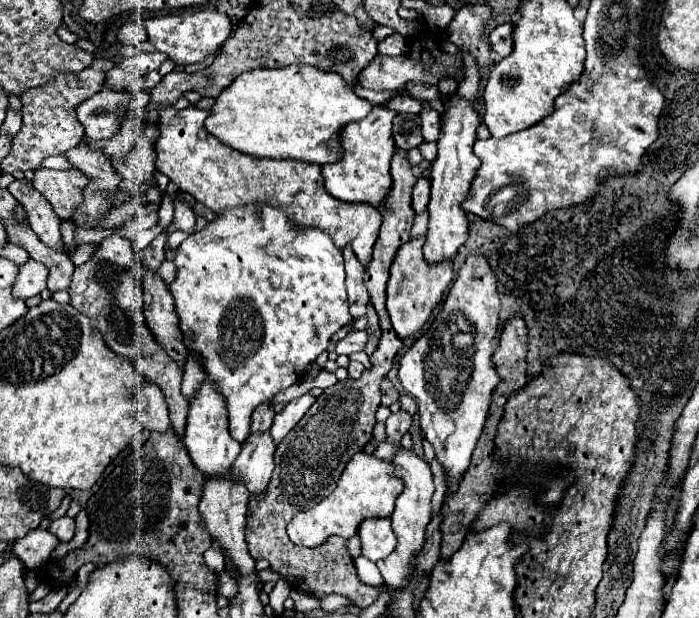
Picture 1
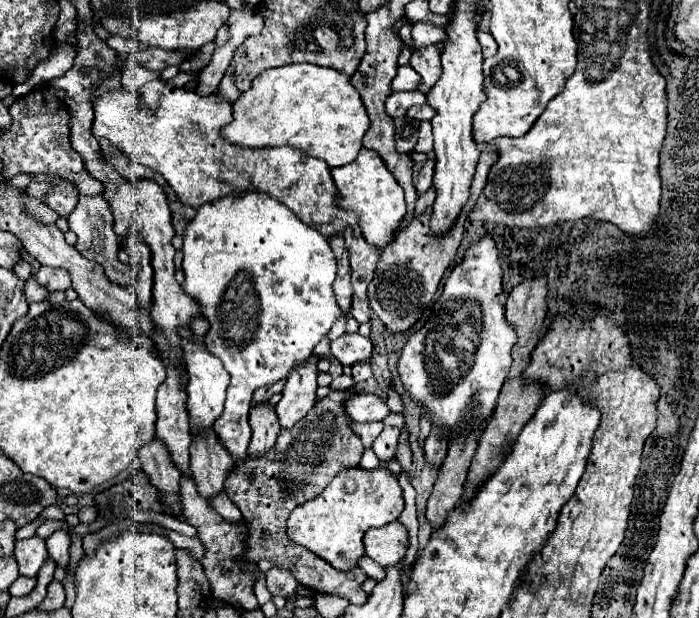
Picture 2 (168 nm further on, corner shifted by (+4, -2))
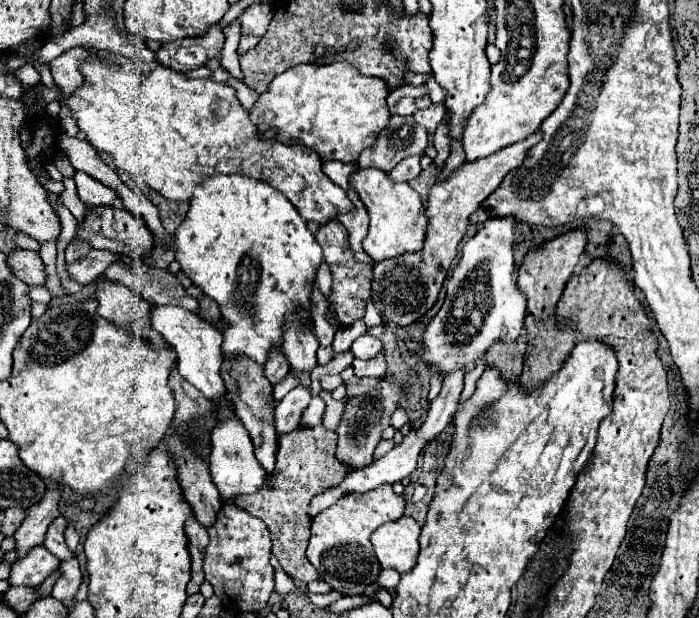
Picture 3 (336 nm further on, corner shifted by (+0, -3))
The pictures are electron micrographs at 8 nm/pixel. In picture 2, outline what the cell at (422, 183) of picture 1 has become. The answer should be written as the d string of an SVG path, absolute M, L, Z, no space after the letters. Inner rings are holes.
M427 160L419 172L419 178L417 178L417 184L415 184L415 190L417 190L417 196L425 194L429 188L431 188L431 180L433 180L433 160Z

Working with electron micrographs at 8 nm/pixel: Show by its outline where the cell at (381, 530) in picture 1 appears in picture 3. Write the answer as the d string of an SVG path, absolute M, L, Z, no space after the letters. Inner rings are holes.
M399 517L373 531L371 543L383 569L395 569L397 573L409 573L419 555L419 531L421 527L413 517Z

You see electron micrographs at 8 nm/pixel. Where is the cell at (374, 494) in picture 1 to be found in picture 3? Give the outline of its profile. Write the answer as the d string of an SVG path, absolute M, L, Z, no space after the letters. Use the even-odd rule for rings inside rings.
M381 485L373 493L353 493L341 497L337 505L319 513L311 523L311 539L307 547L307 559L319 573L319 577L331 585L333 591L343 595L363 595L365 587L379 579L379 561L373 545L369 545L371 533L387 521L397 521L405 511L405 499L395 495L391 485Z

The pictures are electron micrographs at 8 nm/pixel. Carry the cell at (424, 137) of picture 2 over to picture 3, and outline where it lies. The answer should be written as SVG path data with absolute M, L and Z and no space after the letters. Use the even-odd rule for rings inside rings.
M421 155L417 157L407 157L405 161L401 161L395 169L389 171L389 179L393 183L409 183L411 179L415 179L421 173L421 165L419 165Z

